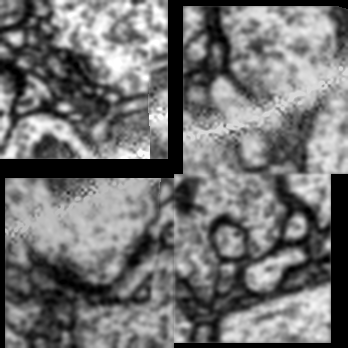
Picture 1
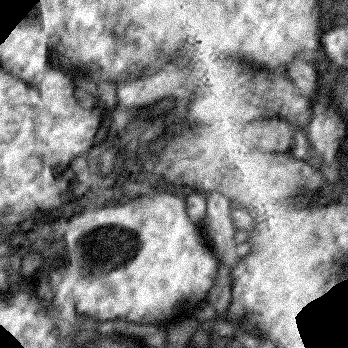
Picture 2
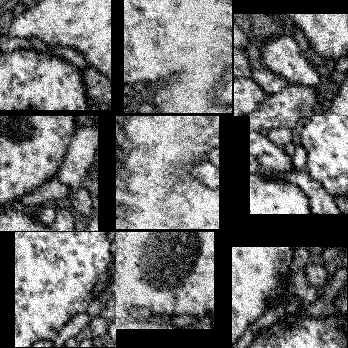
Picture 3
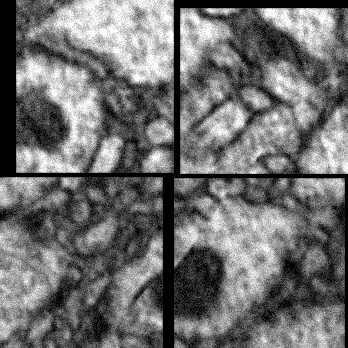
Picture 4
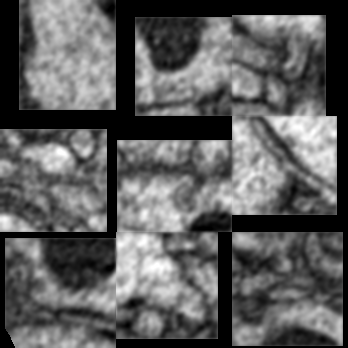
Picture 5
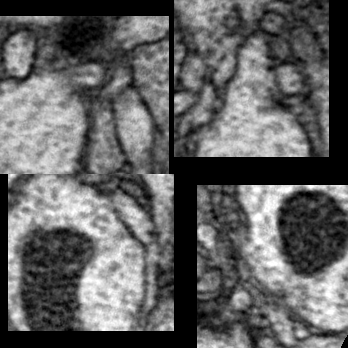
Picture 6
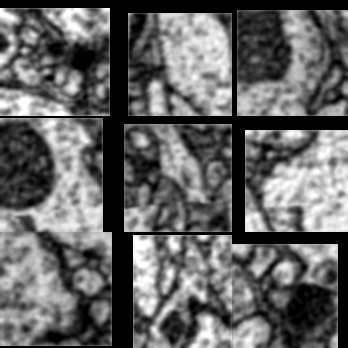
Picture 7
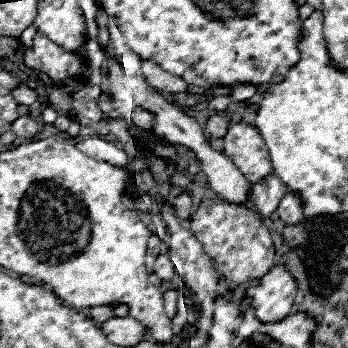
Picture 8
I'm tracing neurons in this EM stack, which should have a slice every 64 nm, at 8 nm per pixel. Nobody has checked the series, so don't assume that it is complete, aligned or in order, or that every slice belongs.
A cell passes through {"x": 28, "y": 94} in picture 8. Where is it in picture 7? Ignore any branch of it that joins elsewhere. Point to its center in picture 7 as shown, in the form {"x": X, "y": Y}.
{"x": 28, "y": 36}

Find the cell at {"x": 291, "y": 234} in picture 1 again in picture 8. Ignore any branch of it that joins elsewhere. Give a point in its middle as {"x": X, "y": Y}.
{"x": 290, "y": 209}

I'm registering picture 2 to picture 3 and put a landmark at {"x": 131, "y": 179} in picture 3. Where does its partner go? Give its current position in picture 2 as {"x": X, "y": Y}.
{"x": 158, "y": 139}

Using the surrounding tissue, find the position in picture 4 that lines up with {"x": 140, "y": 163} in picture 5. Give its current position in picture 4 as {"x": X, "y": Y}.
{"x": 302, "y": 144}

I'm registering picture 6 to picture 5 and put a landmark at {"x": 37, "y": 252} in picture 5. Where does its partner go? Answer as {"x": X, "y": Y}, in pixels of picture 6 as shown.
{"x": 333, "y": 265}

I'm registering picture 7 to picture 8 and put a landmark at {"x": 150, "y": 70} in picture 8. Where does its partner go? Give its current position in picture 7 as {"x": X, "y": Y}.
{"x": 175, "y": 103}

